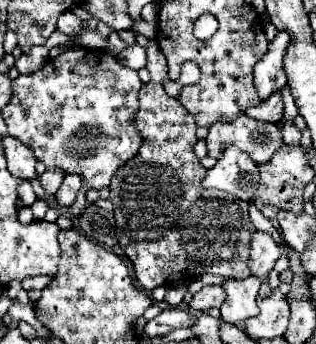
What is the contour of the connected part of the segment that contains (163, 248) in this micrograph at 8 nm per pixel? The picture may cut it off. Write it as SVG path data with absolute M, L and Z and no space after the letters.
M150 39L146 53L146 67L152 79L142 85L138 93L140 107L134 117L142 147L116 171L110 183L118 243L134 265L138 287L148 293L158 285L168 285L168 281L185 279L186 282L204 273L222 275L226 279L246 279L250 277L248 255L250 237L254 233L248 203L230 193L202 187L206 169L194 153L194 143L198 141L194 117L178 99L164 91L162 79L168 67L154 39Z

